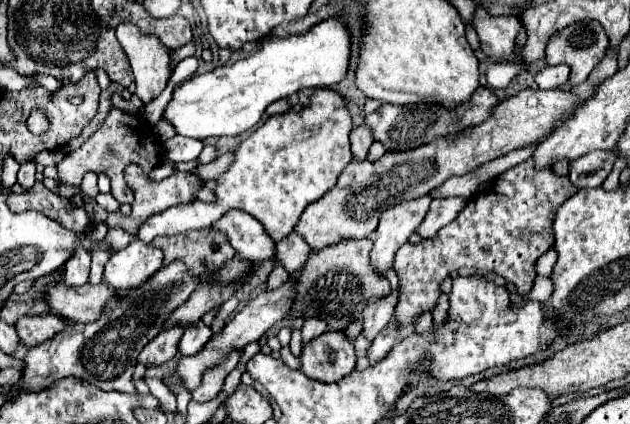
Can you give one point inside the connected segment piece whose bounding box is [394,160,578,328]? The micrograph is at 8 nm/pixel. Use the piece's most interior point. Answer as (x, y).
(505, 229)

